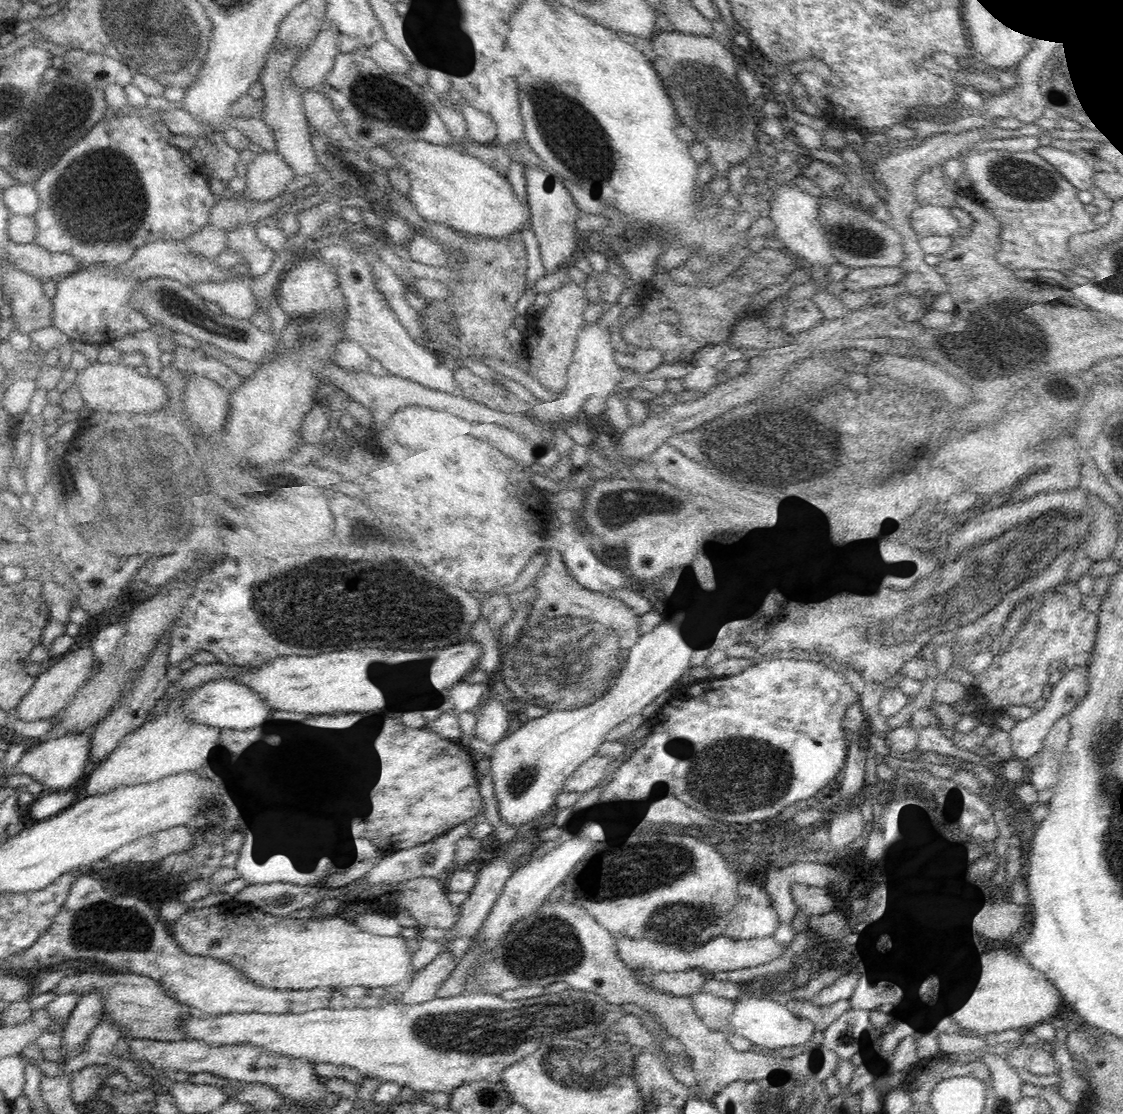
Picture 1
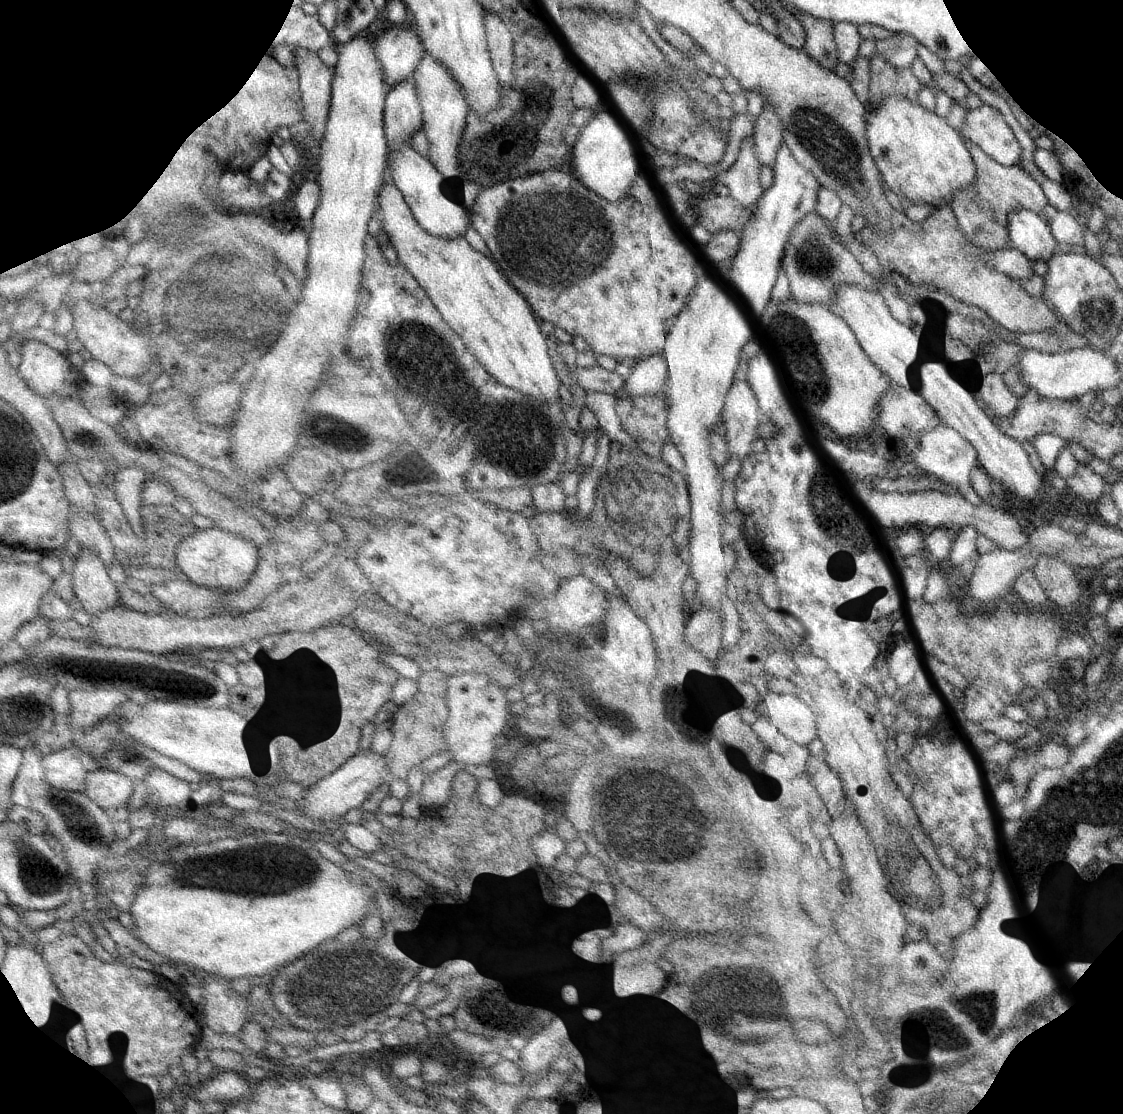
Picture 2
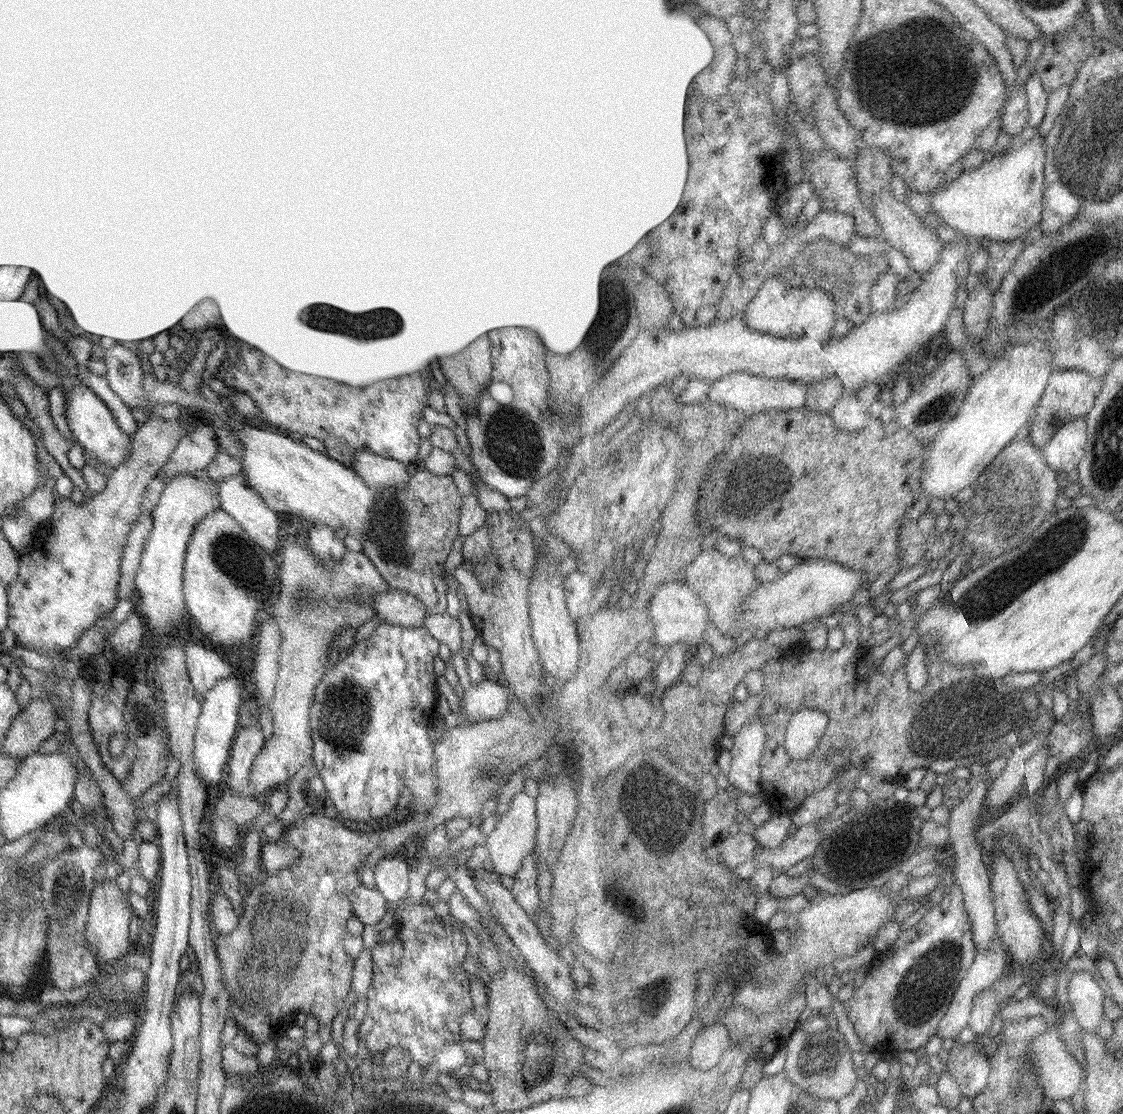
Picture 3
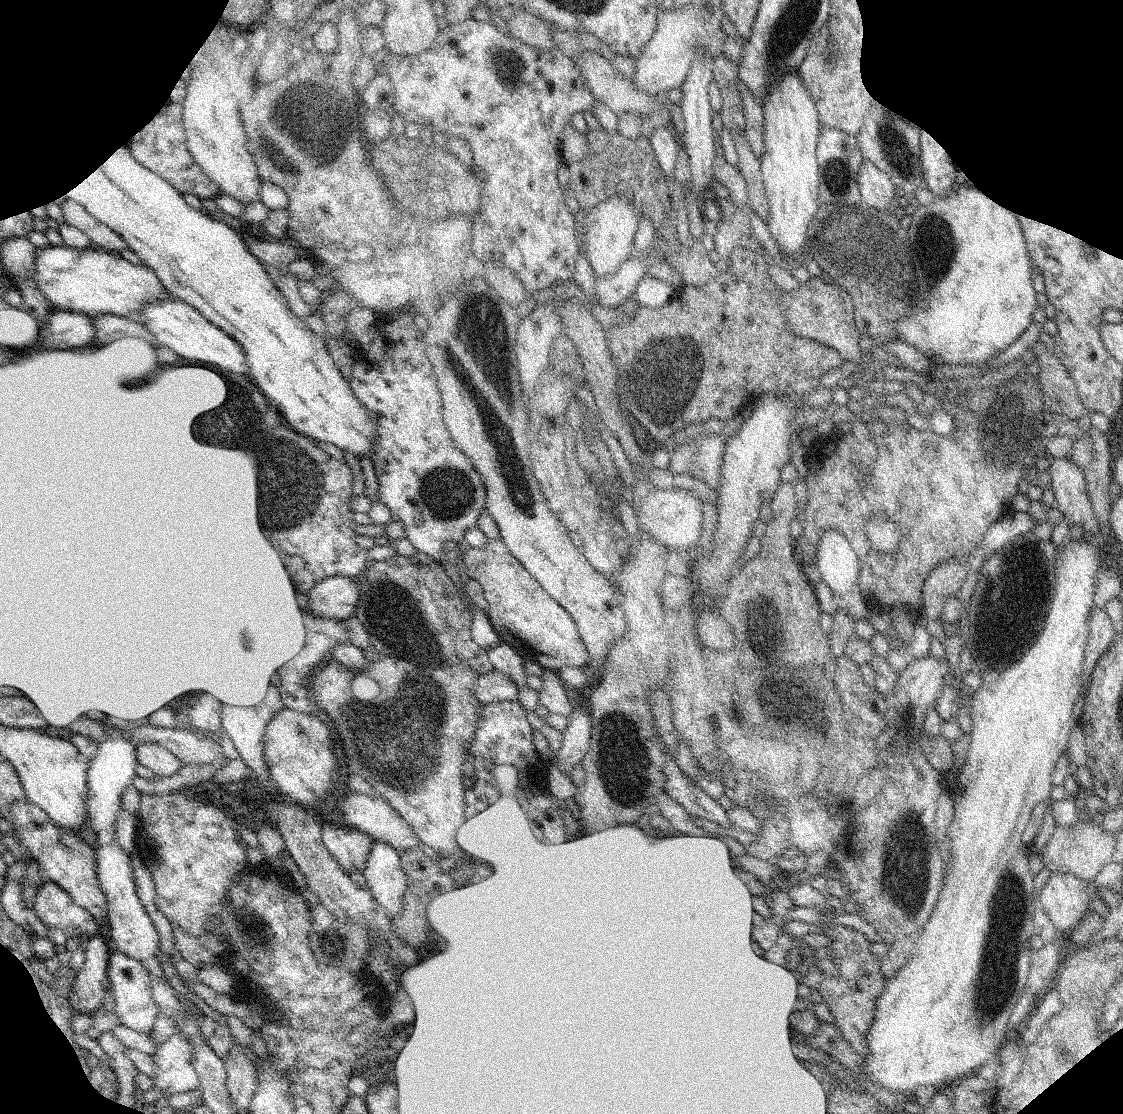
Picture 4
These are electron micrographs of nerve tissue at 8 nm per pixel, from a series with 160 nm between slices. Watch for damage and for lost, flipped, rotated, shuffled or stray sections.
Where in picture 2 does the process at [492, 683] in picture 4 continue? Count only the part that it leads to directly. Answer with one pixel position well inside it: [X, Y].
[742, 413]

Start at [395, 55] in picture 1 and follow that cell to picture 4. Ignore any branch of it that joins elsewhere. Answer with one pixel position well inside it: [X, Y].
[878, 189]

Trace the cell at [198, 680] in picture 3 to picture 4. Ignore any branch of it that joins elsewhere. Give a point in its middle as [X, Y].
[349, 850]

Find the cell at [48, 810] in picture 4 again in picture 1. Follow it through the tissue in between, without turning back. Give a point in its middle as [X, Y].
[570, 1086]

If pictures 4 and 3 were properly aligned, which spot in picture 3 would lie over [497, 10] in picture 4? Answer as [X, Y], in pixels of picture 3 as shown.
[797, 69]

